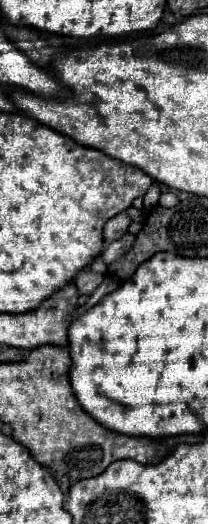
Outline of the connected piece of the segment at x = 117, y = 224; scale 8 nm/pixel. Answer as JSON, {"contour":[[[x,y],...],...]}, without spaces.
{"contour":[[[120,212],[116,214],[114,218],[110,218],[106,224],[104,224],[104,242],[112,242],[112,240],[118,240],[126,230],[128,230],[128,224],[130,224],[130,218]]]}

